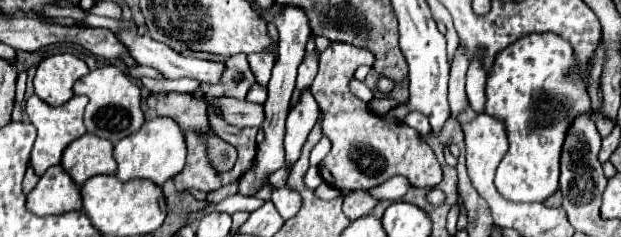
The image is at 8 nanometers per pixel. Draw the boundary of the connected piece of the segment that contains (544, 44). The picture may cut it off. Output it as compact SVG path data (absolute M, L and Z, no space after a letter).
M526 34L520 42L514 42L494 56L492 68L486 80L486 106L484 114L500 120L508 134L508 152L500 160L496 170L496 188L510 202L544 202L558 188L560 178L560 154L564 138L572 122L580 114L594 114L592 98L584 84L584 74L576 66L576 56L572 46L558 34Z

